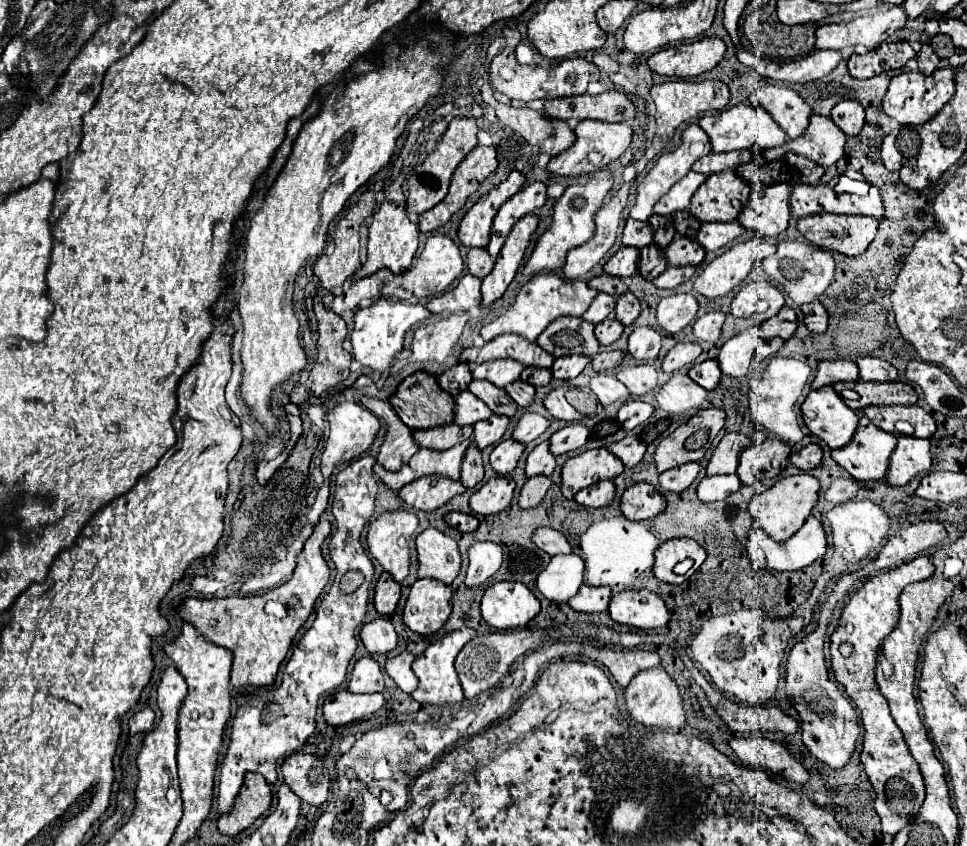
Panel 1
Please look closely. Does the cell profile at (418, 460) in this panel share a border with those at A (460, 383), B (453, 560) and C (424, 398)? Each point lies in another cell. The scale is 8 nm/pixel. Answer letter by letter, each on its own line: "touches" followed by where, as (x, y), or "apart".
A: apart
B: apart
C: apart

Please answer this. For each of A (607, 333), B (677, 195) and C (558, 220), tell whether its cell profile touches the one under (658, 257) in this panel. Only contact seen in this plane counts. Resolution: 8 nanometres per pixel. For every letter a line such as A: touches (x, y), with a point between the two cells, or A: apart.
A: apart
B: apart
C: apart

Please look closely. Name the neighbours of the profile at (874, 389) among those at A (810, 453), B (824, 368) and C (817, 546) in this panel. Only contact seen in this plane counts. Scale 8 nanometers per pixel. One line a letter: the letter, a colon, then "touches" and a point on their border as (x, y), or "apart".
A: apart
B: touches (845, 381)
C: apart

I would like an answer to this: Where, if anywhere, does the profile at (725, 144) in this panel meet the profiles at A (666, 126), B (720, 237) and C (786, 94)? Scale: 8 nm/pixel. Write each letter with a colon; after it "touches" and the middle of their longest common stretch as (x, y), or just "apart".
A: touches (708, 112)
B: apart
C: touches (774, 120)

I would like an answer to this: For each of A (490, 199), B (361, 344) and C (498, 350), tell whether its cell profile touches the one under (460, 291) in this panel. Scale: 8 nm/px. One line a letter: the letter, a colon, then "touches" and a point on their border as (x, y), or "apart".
A: apart
B: touches (427, 308)
C: apart

